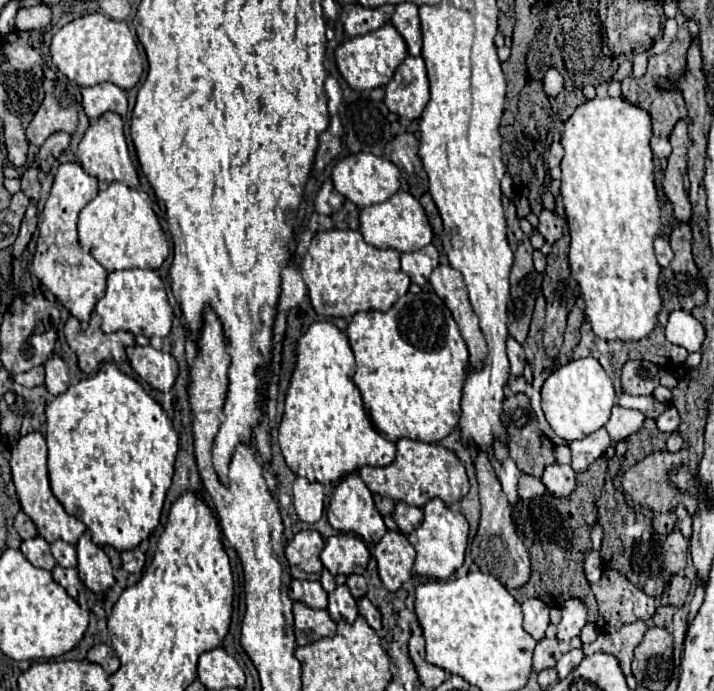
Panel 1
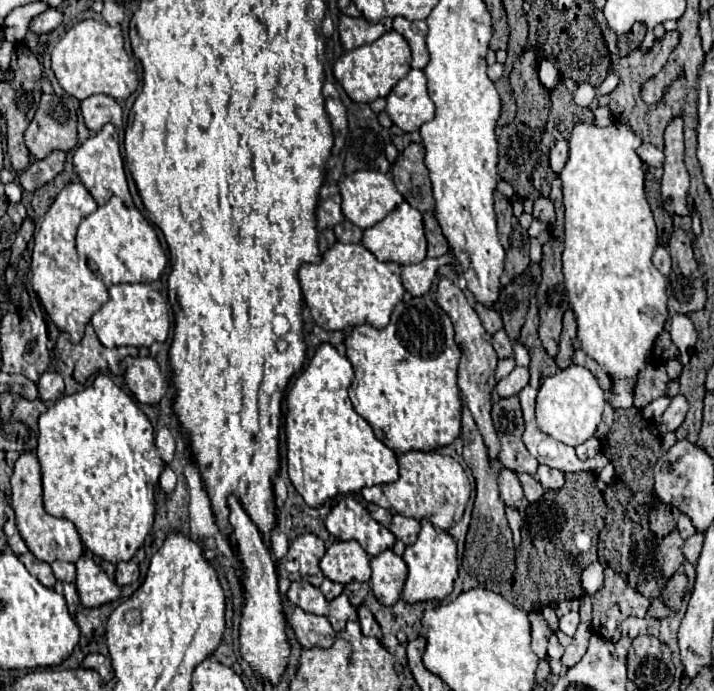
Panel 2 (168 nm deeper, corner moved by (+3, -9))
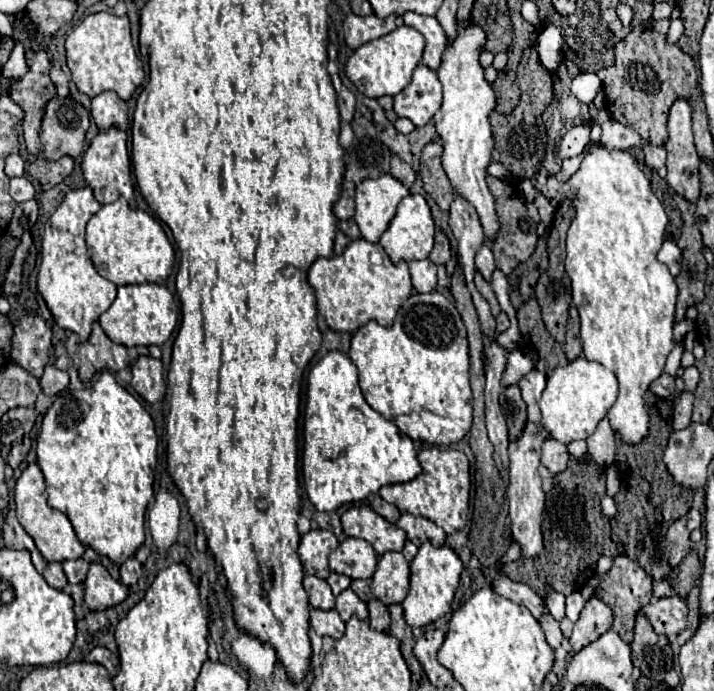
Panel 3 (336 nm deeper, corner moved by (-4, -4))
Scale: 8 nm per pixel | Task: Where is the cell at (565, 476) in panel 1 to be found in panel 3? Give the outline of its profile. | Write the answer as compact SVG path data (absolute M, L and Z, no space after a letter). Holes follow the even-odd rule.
M545 439L543 441L543 453L541 453L541 463L553 473L561 473L565 471L567 467L567 461L569 461L569 453L567 453L567 447L555 439Z

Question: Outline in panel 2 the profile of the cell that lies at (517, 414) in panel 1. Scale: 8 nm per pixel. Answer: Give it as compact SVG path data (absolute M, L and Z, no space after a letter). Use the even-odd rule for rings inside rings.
M518 396L500 398L492 408L492 420L500 438L500 454L498 454L500 464L510 470L518 470L520 474L528 472L534 476L538 460L530 456L530 452L522 442L524 420Z

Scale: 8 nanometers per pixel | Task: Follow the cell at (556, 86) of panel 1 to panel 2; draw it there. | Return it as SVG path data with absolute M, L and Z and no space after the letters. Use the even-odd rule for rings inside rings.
M542 56L540 64L538 64L538 74L540 74L540 82L542 82L548 90L552 90L552 88L556 86L556 82L560 80L560 74L558 74L556 66L554 66L546 56Z

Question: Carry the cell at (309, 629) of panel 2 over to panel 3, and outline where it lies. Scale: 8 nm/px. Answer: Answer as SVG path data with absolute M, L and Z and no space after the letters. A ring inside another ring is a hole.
M309 609L309 623L311 623L311 629L325 637L333 637L333 639L339 639L343 633L345 633L345 623L341 621L339 613L335 609L329 609L329 611L321 611L321 609Z

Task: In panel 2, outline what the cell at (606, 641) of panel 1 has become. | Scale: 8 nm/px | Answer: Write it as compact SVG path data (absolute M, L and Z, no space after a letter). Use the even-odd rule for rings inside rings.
M626 618L621 624L621 638L616 644L616 654L622 662L627 661L628 648L630 648L630 642L634 636L638 634L656 634L658 636L658 628L660 628L660 620L656 618Z

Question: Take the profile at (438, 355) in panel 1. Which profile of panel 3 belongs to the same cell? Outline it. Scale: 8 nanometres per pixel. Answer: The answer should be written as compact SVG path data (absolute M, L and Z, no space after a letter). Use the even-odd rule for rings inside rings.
M417 293L411 295L401 309L391 327L381 327L375 321L359 327L351 339L351 361L359 369L359 387L365 401L379 411L387 421L395 423L403 435L411 441L427 445L451 445L461 441L473 421L473 395L470 387L470 356L467 347L467 333L461 315L441 293Z

